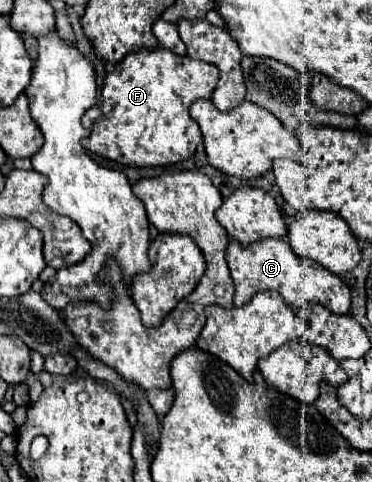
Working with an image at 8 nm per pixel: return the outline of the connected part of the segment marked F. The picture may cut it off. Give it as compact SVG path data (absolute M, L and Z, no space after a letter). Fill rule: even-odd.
M165 47L141 49L129 53L105 77L101 89L103 101L113 101L111 111L103 115L95 105L82 117L84 127L91 129L83 147L117 163L135 167L171 165L191 157L201 143L201 129L189 115L195 99L209 99L217 83L217 67L213 63L177 55Z

